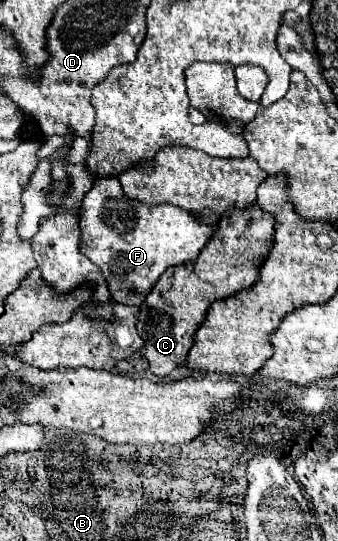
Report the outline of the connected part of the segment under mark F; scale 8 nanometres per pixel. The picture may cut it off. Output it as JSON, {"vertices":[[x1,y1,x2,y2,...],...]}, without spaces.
{"vertices":[[98,176,94,180,92,190,84,196,80,208,80,252,88,256,104,274,110,294,120,304,142,304,146,300,150,288,164,274,168,266,178,266,182,262,194,262,200,250,208,244,214,224,206,224,206,220,194,220,184,208,172,204,142,204,130,200,118,182,118,176]]}

